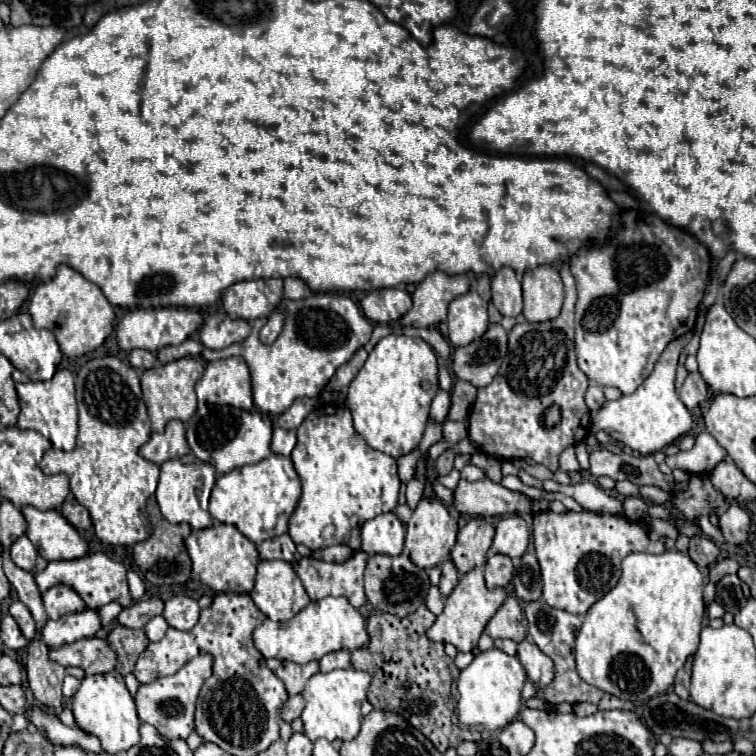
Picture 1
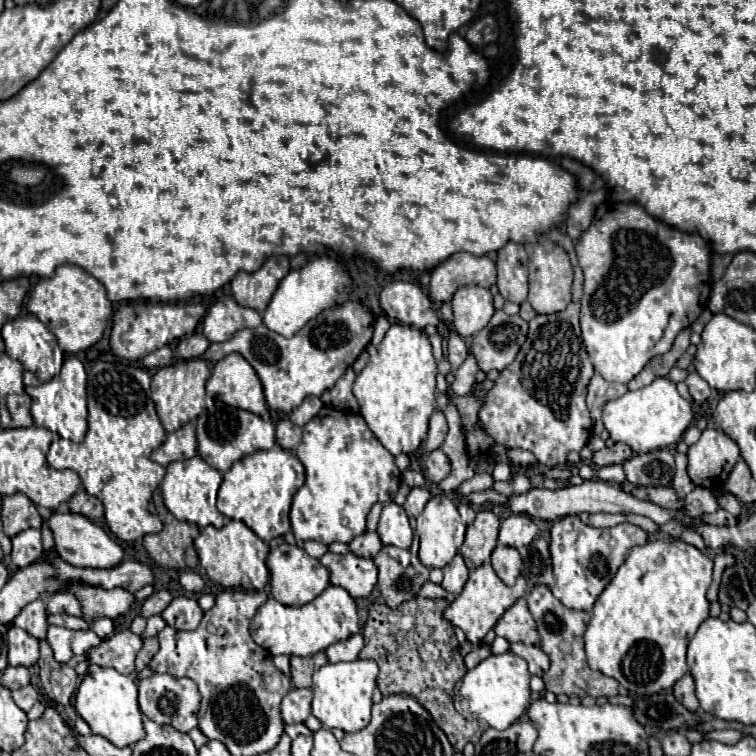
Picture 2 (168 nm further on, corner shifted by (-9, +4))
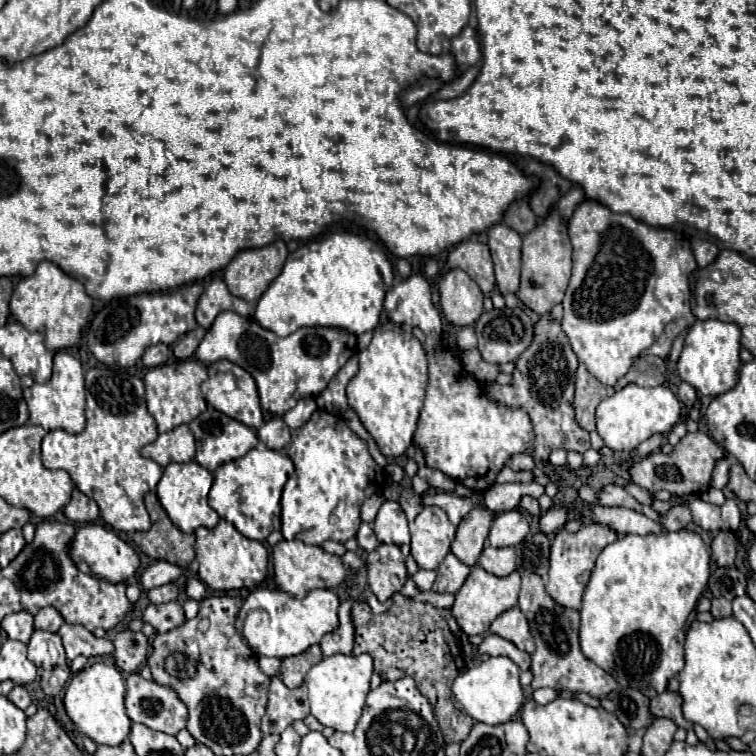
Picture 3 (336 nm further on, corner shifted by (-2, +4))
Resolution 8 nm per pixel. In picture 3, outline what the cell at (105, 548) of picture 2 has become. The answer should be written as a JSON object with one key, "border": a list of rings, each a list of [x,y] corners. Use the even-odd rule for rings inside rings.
{"border":[[[83,525],[75,531],[71,543],[69,543],[69,555],[79,571],[93,575],[97,579],[105,579],[111,583],[123,583],[131,579],[139,569],[139,557],[131,545],[127,545],[123,539],[115,535],[113,529],[107,529],[103,525]]]}

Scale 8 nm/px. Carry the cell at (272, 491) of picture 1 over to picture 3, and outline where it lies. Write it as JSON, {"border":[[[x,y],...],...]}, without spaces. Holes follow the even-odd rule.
{"border":[[[259,445],[247,455],[217,467],[215,481],[209,491],[209,505],[219,513],[221,519],[233,523],[245,537],[265,541],[273,531],[281,529],[279,499],[283,485],[293,471],[293,461],[285,453]]]}

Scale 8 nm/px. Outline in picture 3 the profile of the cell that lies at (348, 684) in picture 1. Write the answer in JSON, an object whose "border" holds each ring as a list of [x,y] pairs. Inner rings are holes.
{"border":[[[331,655],[323,657],[321,663],[313,665],[305,677],[309,689],[311,715],[321,721],[325,727],[333,727],[335,731],[351,733],[357,725],[357,719],[363,711],[365,697],[369,693],[369,681],[373,675],[373,659],[371,655]]]}

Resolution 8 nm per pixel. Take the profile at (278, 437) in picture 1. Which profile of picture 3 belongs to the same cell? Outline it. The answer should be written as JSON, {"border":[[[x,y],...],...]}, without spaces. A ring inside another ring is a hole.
{"border":[[[279,417],[269,419],[261,429],[257,429],[257,435],[269,449],[275,451],[281,451],[291,443],[291,431],[289,427],[285,427],[285,421]]]}

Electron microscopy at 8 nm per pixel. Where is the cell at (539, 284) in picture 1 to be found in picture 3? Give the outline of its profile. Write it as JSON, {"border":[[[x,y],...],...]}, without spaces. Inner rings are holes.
{"border":[[[557,209],[537,225],[531,233],[523,237],[523,263],[521,263],[521,287],[517,297],[525,307],[537,315],[549,313],[557,303],[561,303],[567,283],[571,277],[571,243],[567,237],[567,227],[561,223]]]}

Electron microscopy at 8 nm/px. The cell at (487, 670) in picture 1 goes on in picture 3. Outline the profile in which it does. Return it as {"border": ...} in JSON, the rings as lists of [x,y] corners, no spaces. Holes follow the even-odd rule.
{"border":[[[487,657],[483,663],[467,669],[453,681],[453,697],[457,707],[479,723],[507,723],[517,715],[525,701],[519,685],[519,667],[509,657]]]}

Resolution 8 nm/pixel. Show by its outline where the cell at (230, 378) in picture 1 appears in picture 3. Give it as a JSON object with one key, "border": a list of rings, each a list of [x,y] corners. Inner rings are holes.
{"border":[[[217,361],[217,363],[209,365],[207,371],[209,371],[209,379],[201,385],[205,401],[211,407],[215,407],[217,411],[245,423],[247,427],[259,429],[261,423],[263,423],[263,415],[261,415],[261,405],[259,405],[255,379],[245,369],[241,369],[239,365],[235,365],[231,361]]]}

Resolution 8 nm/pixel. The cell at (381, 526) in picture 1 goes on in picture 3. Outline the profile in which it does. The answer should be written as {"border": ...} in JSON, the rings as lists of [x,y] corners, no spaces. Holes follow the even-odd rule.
{"border":[[[385,501],[373,521],[373,531],[379,543],[393,543],[393,545],[407,545],[409,543],[409,529],[407,517],[397,501]]]}

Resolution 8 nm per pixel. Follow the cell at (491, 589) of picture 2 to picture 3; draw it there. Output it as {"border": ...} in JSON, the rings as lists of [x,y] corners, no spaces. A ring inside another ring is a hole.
{"border":[[[475,565],[471,569],[467,581],[463,583],[463,587],[455,593],[455,603],[451,607],[451,613],[457,619],[457,623],[465,635],[481,635],[489,629],[491,621],[497,615],[501,615],[503,611],[517,605],[519,587],[521,587],[521,579],[519,579],[517,571],[513,571],[507,577],[495,577],[495,575],[487,573],[483,567]]]}

